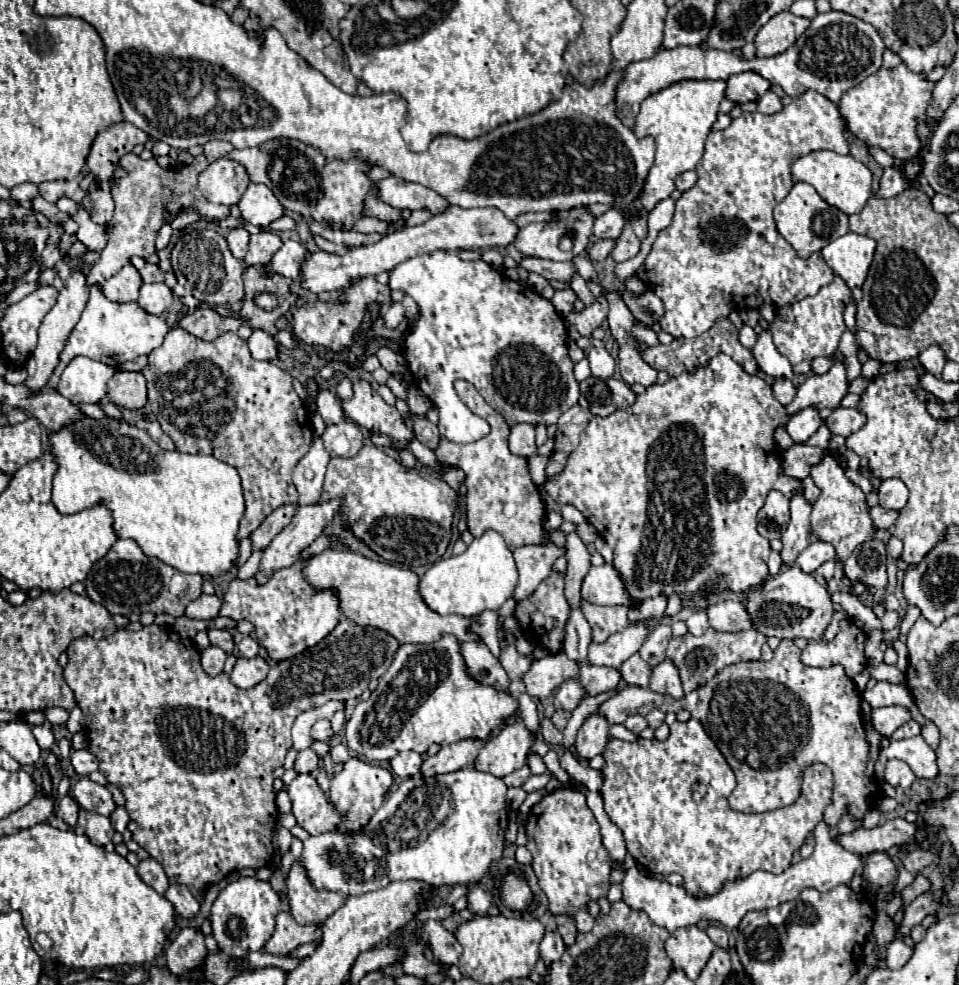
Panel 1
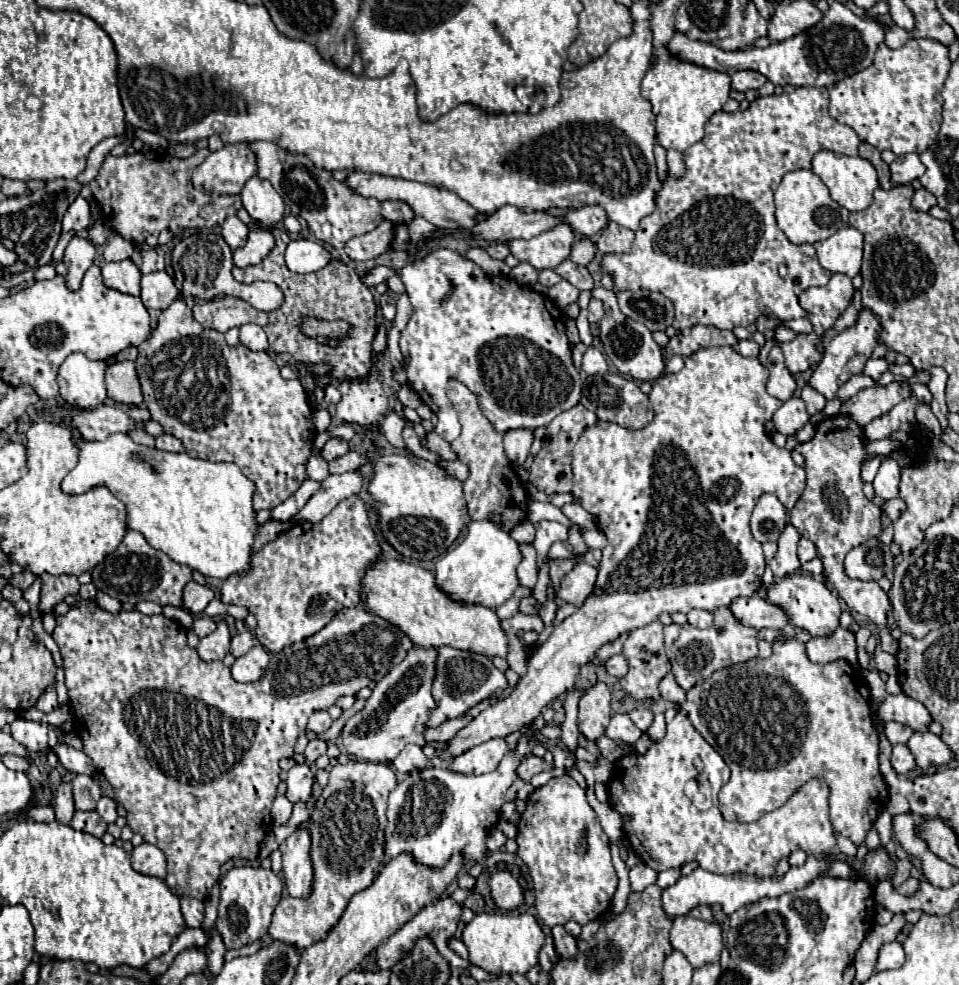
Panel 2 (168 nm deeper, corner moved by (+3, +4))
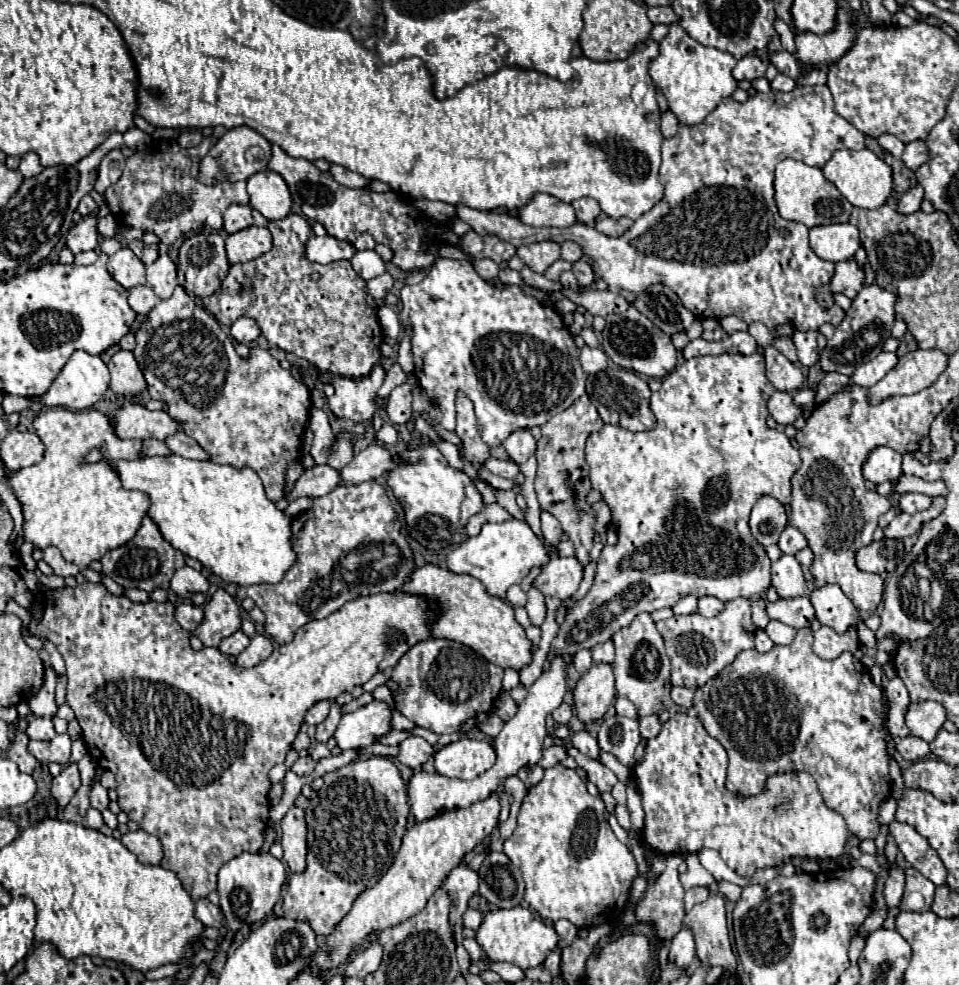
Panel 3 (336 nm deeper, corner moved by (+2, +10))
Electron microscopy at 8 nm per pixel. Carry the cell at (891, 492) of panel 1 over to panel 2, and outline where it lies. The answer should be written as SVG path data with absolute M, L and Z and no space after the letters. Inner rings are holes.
M884 460L878 468L874 478L874 492L882 500L898 498L898 484L900 484L900 466L894 460Z

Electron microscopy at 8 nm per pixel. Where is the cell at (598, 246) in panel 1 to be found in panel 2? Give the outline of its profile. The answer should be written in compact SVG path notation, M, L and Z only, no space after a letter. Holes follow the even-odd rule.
M590 238L578 240L578 242L572 246L572 252L570 252L570 260L576 262L576 264L582 264L582 266L586 266L588 262L592 262L594 256L596 256L596 244L594 244L594 240L590 240Z

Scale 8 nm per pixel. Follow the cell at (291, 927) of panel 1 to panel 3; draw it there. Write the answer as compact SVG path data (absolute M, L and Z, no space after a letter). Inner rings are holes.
M383 756L359 757L343 768L325 774L323 780L333 782L333 788L323 786L319 790L319 806L315 808L313 816L307 816L307 826L309 826L307 866L301 874L291 874L289 890L283 896L285 918L309 920L311 928L315 930L317 936L329 936L335 930L335 926L345 918L345 914L351 910L357 896L363 890L375 886L383 878L383 874L389 870L395 854L401 848L401 838L403 838L403 834L407 830L407 822L409 822L407 820L407 816L409 816L407 788L405 788L405 782L391 758ZM325 812L331 814L329 826L333 830L325 830Z

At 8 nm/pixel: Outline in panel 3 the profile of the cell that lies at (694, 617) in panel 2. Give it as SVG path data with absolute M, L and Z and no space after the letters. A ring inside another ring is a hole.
M705 596L705 598L699 598L699 608L697 612L703 614L703 616L717 616L721 610L723 610L723 602L719 598L713 598L713 596Z

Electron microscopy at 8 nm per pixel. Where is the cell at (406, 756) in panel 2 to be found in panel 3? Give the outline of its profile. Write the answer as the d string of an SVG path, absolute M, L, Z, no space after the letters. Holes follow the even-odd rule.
M411 736L411 738L405 738L401 744L399 744L401 752L399 752L399 762L409 766L409 768L421 768L435 752L435 748L423 740L423 738L417 738L417 736Z

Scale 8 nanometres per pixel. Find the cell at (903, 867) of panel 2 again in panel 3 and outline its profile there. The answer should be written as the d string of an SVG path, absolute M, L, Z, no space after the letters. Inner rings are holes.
M893 868L887 882L885 882L885 900L887 906L899 906L901 902L901 894L903 894L903 886L905 886L905 874L901 868Z

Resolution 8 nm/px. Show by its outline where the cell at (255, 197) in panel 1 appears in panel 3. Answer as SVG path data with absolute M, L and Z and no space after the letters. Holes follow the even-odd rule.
M273 170L253 174L247 180L247 192L251 196L249 206L259 210L267 220L281 220L291 212L291 192L285 180Z

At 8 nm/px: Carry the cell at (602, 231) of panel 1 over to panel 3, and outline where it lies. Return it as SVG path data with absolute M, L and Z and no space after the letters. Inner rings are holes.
M579 198L579 200L575 200L573 208L577 214L577 220L583 224L593 224L597 220L597 216L601 214L601 208L599 208L597 200L593 200L593 198Z

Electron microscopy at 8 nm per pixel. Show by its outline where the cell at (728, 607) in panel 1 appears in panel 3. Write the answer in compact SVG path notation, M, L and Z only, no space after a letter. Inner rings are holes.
M779 598L777 602L767 602L767 612L769 618L781 620L787 626L793 628L809 628L811 622L815 620L815 610L809 598L789 598L783 600Z

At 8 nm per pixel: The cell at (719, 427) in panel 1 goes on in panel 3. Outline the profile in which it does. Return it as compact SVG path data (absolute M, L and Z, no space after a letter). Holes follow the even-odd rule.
M721 354L721 356L697 356L691 360L681 362L669 376L665 376L661 388L657 392L653 392L651 396L651 410L657 416L657 426L649 432L629 432L623 430L619 426L611 426L605 424L597 434L591 434L587 440L587 462L591 468L591 484L595 490L599 490L603 494L603 500L607 502L607 506L613 512L613 520L617 524L617 536L619 542L615 546L605 546L601 556L597 558L597 572L595 572L595 582L591 586L591 590L587 592L587 596L583 600L577 602L577 606L573 610L569 610L565 624L561 624L557 638L551 644L551 652L549 656L563 656L563 658L571 658L571 654L575 654L581 648L593 648L595 644L607 642L611 640L611 636L627 626L637 614L641 612L653 612L659 608L673 608L675 602L687 594L695 594L695 596L717 596L723 602L727 600L735 600L735 598L751 598L757 596L761 592L767 592L767 588L771 586L771 562L765 554L765 548L751 536L749 530L749 512L755 504L757 498L761 496L773 496L777 498L781 504L789 504L791 502L791 476L795 474L795 470L801 466L801 458L799 452L791 446L789 438L779 432L773 430L765 424L769 412L767 412L767 400L771 398L771 394L775 392L773 384L765 378L765 358L761 354L751 354L751 356L743 356L743 354Z

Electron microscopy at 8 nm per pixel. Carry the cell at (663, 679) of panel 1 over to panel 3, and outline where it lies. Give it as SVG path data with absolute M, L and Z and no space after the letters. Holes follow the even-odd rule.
M673 688L671 690L671 698L677 706L683 706L683 708L689 708L693 704L693 692L695 690L689 690L689 688Z

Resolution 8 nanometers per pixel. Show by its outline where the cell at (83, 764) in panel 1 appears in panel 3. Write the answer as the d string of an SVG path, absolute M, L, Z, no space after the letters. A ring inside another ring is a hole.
M57 734L49 742L29 742L29 752L39 760L39 762L57 762L65 766L69 762L71 754L71 738L67 734Z

